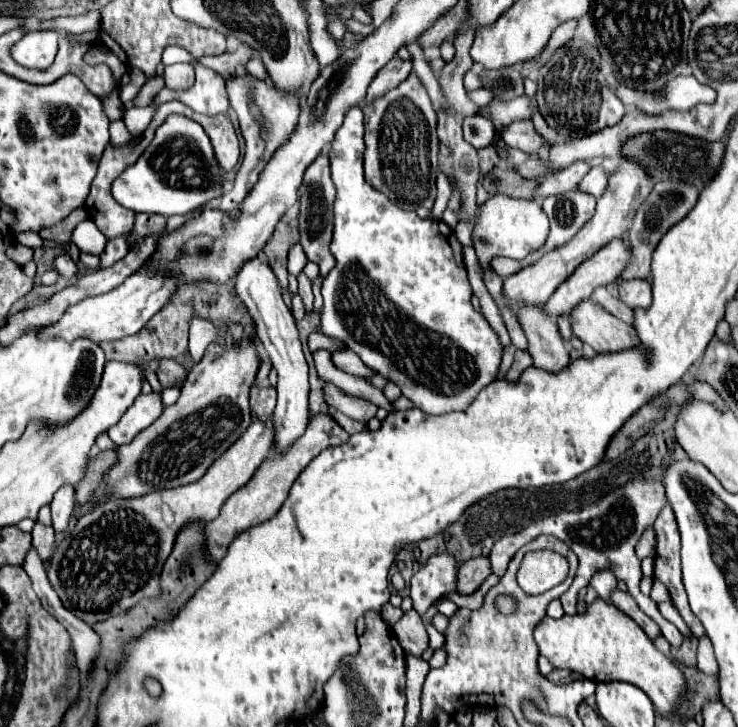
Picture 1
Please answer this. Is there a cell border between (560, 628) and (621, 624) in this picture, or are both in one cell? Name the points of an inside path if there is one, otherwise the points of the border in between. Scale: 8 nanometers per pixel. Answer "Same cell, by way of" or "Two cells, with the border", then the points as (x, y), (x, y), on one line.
Same cell, by way of (603, 628)

